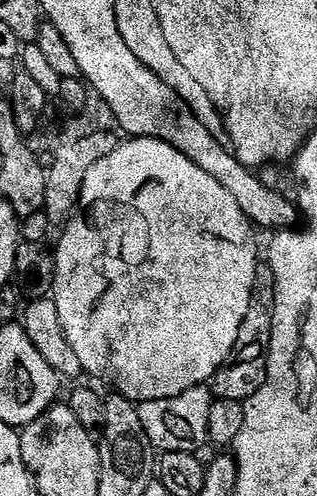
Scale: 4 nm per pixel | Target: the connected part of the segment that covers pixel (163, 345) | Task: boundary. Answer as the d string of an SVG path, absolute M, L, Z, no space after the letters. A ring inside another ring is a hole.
M126 138L118 142L117 147L103 161L95 161L91 169L87 169L87 177L83 181L81 199L68 223L60 232L61 240L55 246L53 264L55 265L55 281L51 298L55 309L59 309L59 325L63 325L63 333L67 333L67 345L75 349L75 357L79 357L79 365L87 376L94 375L113 386L118 395L132 399L134 403L159 401L167 397L179 397L179 393L187 393L187 389L208 384L213 374L231 357L235 349L235 341L239 338L239 325L243 325L243 317L247 317L247 308L251 305L251 293L255 285L255 273L259 266L257 260L257 243L253 240L254 224L239 209L235 197L215 181L208 173L203 173L195 161L183 157L179 149L171 149L158 139Z

